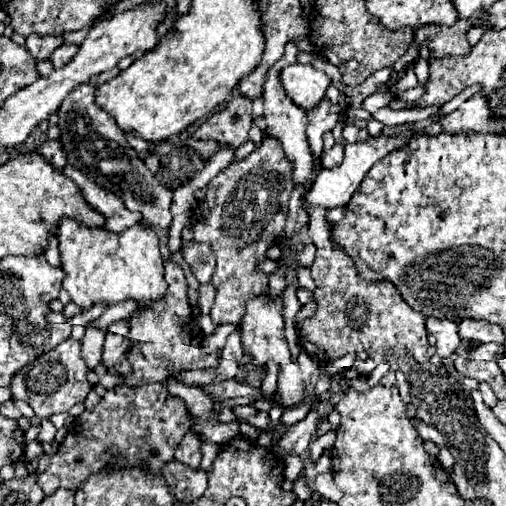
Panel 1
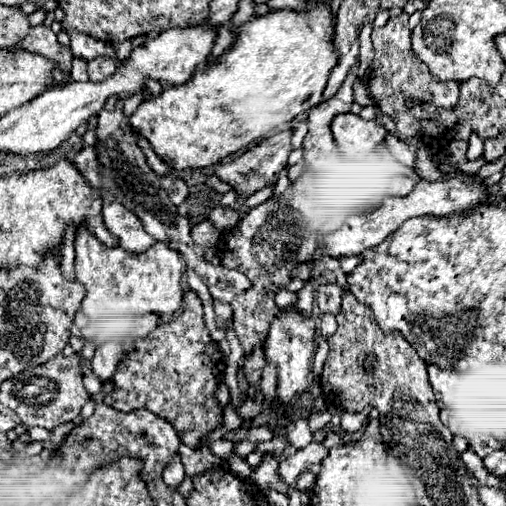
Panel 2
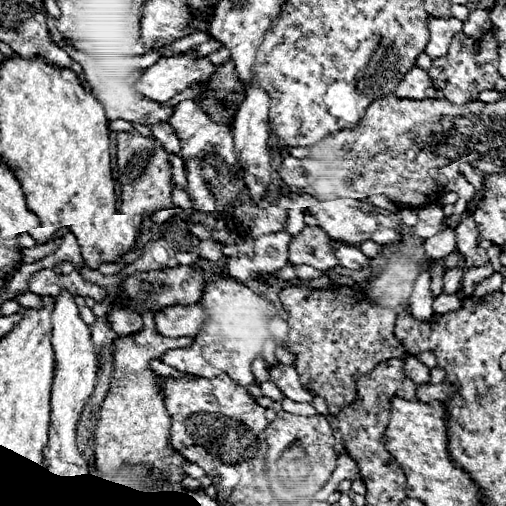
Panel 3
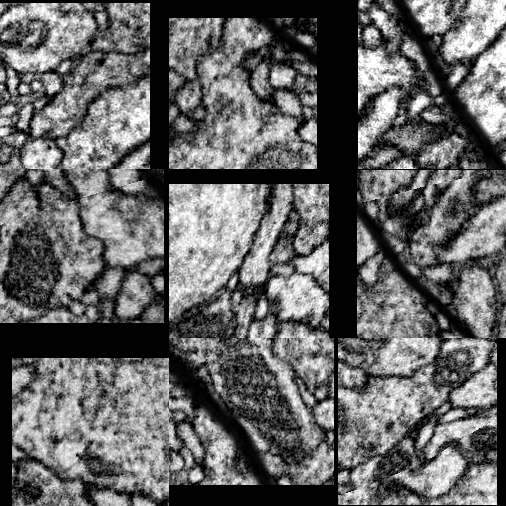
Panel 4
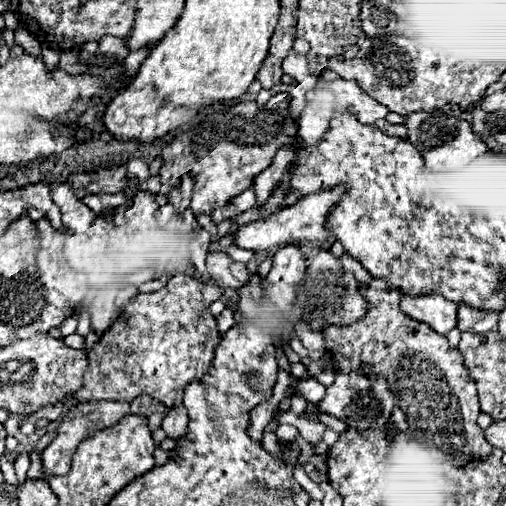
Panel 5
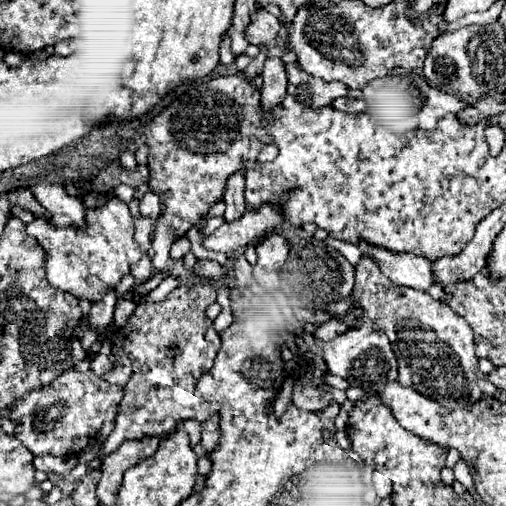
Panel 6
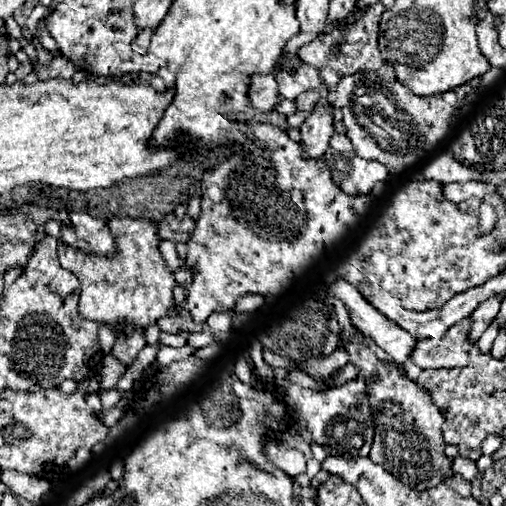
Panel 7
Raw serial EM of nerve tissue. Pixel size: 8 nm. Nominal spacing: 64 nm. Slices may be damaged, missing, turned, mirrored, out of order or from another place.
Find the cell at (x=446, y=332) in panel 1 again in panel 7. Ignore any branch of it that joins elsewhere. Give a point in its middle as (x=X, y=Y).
(x=399, y=344)

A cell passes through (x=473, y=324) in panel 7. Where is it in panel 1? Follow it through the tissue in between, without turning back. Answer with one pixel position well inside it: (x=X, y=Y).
(x=479, y=332)

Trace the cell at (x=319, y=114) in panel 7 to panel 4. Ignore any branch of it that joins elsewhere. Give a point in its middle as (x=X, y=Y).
(x=455, y=205)

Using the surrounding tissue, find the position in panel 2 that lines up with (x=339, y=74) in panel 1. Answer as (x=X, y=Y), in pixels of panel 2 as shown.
(x=389, y=123)

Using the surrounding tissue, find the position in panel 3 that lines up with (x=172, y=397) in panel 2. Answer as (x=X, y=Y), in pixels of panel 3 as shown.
(x=358, y=346)

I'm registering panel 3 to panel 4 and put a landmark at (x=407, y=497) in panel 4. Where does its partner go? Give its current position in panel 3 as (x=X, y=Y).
(x=273, y=32)

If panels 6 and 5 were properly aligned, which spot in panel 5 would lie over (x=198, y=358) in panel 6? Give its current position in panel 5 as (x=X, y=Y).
(x=194, y=351)

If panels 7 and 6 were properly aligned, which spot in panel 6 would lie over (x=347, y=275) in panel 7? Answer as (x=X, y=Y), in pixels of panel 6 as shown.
(x=356, y=224)

